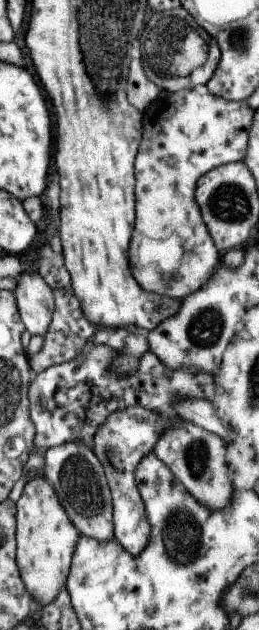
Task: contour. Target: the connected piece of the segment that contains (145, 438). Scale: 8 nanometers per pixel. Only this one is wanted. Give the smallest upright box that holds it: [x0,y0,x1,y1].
[92,406,179,556]

